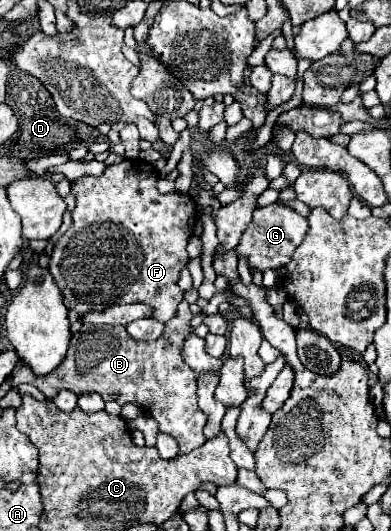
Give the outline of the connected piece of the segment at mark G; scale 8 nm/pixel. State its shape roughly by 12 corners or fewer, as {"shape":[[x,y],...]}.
{"shape":[[273,203],[253,211],[237,257],[251,269],[285,267],[307,219]]}

